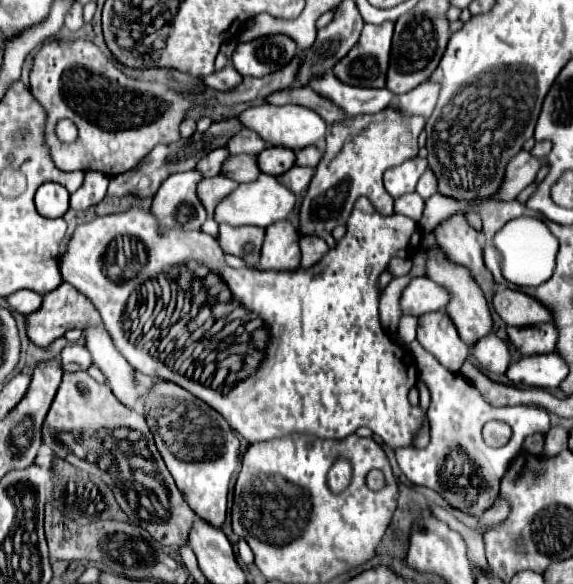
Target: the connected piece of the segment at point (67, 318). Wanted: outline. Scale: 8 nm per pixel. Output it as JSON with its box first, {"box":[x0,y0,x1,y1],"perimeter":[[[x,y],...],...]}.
{"box":[26,283,102,347],"perimeter":[[[60,283],[60,287],[56,287],[56,291],[50,291],[44,295],[42,307],[28,315],[26,331],[28,331],[28,337],[32,343],[36,343],[38,347],[46,347],[48,343],[62,337],[70,329],[82,331],[90,325],[100,325],[100,323],[102,323],[102,319],[100,319],[98,309],[94,307],[94,303],[84,293],[80,293],[76,287],[72,287],[70,283]]]}

